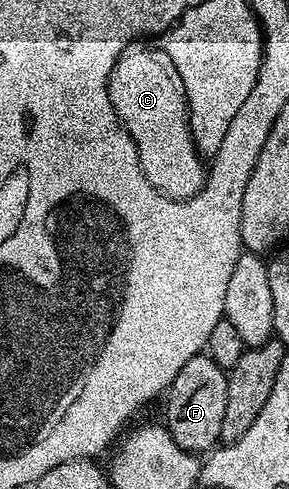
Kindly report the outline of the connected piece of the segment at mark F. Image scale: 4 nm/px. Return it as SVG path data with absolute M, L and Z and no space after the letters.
M208 354L191 358L169 383L164 393L165 417L163 423L171 438L185 452L205 454L218 447L223 430L223 409L227 406L227 372Z

